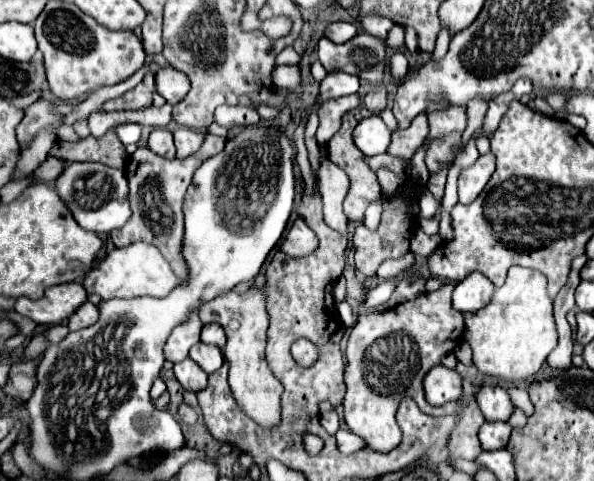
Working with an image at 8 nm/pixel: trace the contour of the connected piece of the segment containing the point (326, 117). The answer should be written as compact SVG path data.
M359 93L351 95L351 97L343 97L343 99L333 99L333 101L325 101L319 109L319 129L317 129L317 141L321 145L325 145L335 131L341 127L341 117L347 111L353 111L359 105Z

